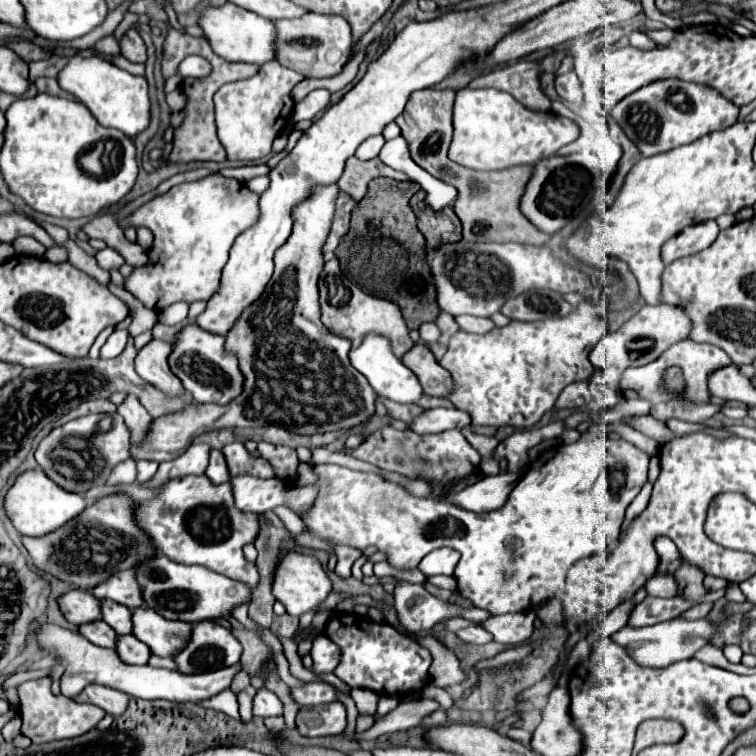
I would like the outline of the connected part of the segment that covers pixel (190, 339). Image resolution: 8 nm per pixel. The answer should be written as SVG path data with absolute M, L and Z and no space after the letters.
M187 324L181 332L175 334L173 350L167 358L169 368L183 382L185 390L193 396L195 402L229 404L243 390L243 374L239 372L237 358L225 352L223 338L225 336L201 330L197 324Z

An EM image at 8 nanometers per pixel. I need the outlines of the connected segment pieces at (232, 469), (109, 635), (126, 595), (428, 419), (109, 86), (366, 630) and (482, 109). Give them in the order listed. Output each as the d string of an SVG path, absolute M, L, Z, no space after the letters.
M233 442L223 446L223 456L227 460L227 468L231 476L259 476L259 478L273 478L271 464L262 458L255 458L241 442Z
M95 620L95 624L81 624L79 626L79 634L85 636L89 642L103 646L103 648L115 648L115 640L117 634L113 632L113 628L109 624L105 624L103 620Z
M123 570L119 574L113 574L107 582L99 584L91 590L97 598L111 598L127 608L143 606L143 596L139 592L139 582L135 580L135 572Z
M433 408L433 410L425 410L409 426L411 426L413 432L419 432L419 434L437 434L437 432L453 430L453 428L461 430L469 424L471 424L471 418L467 416L465 410L459 410L459 408Z
M73 56L57 76L59 86L69 94L77 96L101 126L117 128L127 136L135 136L149 126L149 96L147 80L133 76L101 58Z
M333 614L327 622L325 634L341 648L341 664L335 670L335 676L341 678L351 688L367 688L383 694L409 694L421 690L429 682L431 652L423 648L417 640L405 638L395 632L389 624L369 622L367 618L359 620L357 616L339 616Z
M463 88L457 90L453 104L453 142L449 158L473 170L505 170L519 164L537 164L577 138L579 126L565 116L527 110L511 94L495 88Z

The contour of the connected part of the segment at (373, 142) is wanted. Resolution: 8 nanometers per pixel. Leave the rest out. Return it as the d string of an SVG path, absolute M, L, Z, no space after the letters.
M369 136L355 152L355 156L359 160L369 160L369 158L375 158L379 154L379 150L383 148L385 144L385 138L383 136Z

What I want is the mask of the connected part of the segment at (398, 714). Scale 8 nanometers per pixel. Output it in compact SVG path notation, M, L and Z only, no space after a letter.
M419 698L415 702L399 704L393 712L389 712L379 722L375 722L371 730L367 730L365 734L357 734L357 740L375 740L381 734L389 734L389 732L409 730L409 728L421 726L421 720L425 716L429 716L431 712L435 712L437 708L439 708L439 702L431 700L431 698Z

